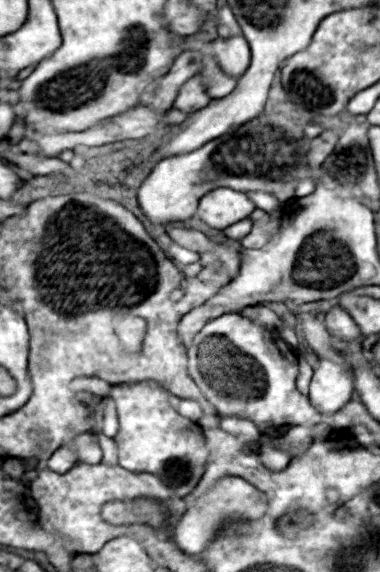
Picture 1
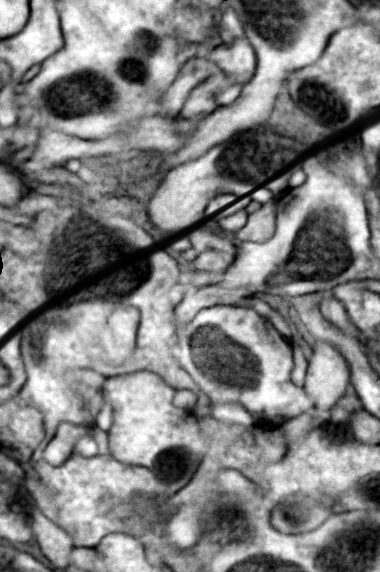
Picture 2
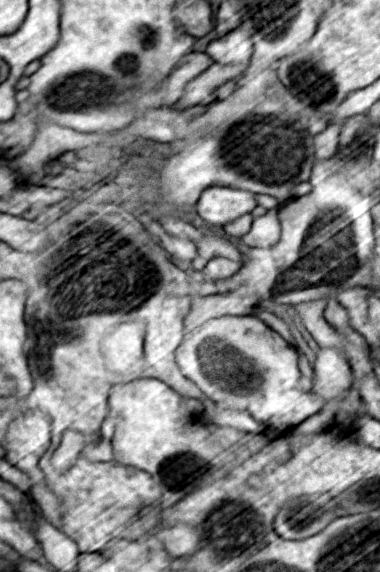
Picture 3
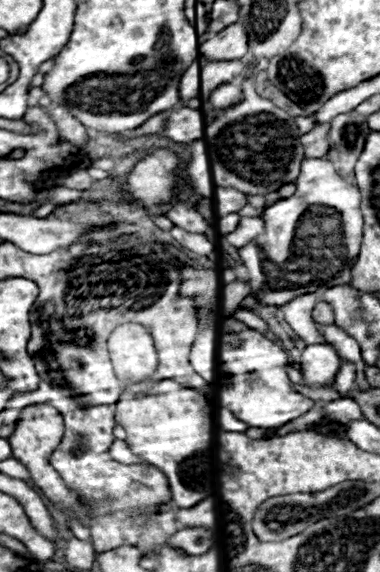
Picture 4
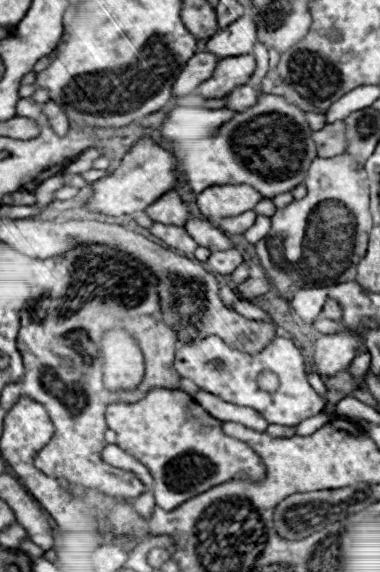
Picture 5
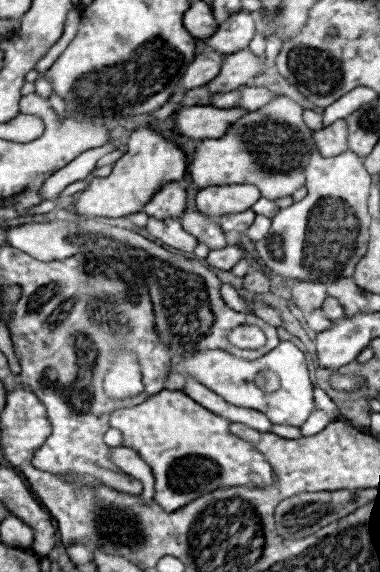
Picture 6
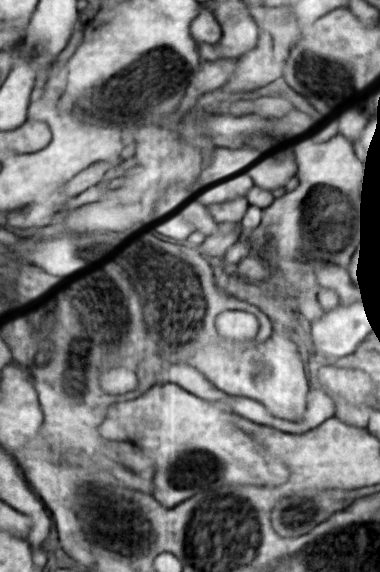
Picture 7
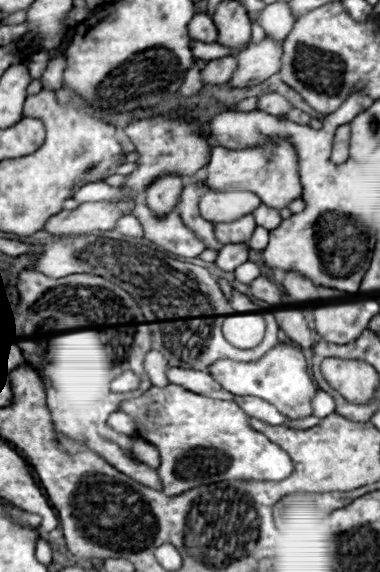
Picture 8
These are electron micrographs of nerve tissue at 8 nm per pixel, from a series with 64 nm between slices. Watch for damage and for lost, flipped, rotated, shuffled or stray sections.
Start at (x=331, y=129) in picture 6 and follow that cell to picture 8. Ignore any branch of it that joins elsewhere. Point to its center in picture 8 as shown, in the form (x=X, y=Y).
(x=340, y=148)

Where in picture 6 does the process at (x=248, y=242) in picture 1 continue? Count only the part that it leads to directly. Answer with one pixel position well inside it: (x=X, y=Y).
(x=260, y=228)

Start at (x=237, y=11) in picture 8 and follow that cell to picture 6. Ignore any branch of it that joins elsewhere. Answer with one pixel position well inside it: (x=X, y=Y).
(x=236, y=33)

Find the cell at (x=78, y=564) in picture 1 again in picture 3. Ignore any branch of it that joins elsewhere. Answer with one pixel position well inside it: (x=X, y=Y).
(x=100, y=566)

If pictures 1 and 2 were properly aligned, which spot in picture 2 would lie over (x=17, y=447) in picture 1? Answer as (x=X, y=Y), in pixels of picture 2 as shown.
(x=11, y=438)

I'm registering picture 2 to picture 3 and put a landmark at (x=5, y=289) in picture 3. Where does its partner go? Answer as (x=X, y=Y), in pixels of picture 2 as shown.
(x=13, y=300)

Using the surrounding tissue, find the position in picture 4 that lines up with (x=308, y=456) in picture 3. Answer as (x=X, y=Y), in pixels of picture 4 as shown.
(x=290, y=457)

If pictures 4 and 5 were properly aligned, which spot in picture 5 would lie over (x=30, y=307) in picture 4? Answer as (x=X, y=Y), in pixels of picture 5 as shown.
(x=23, y=307)

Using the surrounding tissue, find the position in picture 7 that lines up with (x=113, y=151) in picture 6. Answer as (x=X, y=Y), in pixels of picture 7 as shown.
(x=121, y=162)

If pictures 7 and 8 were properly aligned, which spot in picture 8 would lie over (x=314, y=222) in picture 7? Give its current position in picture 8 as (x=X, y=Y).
(x=323, y=248)

